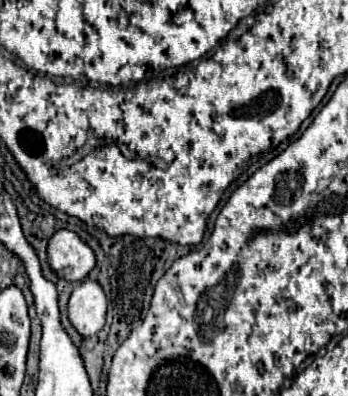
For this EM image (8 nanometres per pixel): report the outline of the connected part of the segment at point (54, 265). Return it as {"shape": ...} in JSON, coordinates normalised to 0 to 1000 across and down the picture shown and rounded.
{"shape":[[[172,578],[132,624],[144,679],[190,710],[236,710],[276,669],[270,634],[207,583]]]}

